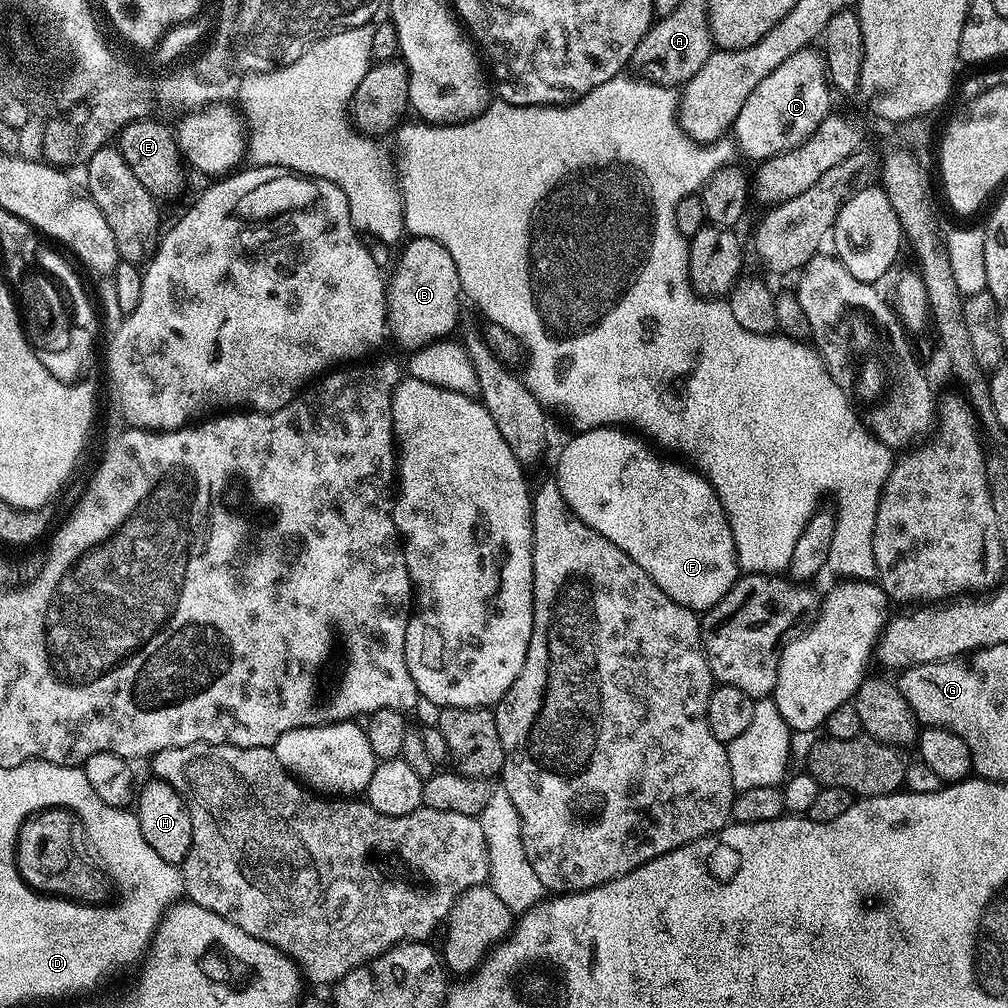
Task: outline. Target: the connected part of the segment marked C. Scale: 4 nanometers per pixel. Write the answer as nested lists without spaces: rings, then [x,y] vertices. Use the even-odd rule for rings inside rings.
[[[812,46],[798,50],[798,54],[790,54],[790,58],[786,58],[778,70],[772,71],[768,77],[762,78],[762,82],[758,82],[758,86],[754,86],[750,98],[746,98],[742,111],[738,113],[734,125],[734,142],[741,153],[745,152],[755,162],[786,154],[806,143],[818,130],[818,126],[822,126],[822,122],[833,111],[832,96],[834,92],[828,82],[828,68],[824,64],[823,55]]]

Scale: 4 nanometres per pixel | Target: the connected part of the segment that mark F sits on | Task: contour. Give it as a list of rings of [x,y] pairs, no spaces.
[[[609,426],[577,433],[561,450],[554,473],[558,490],[562,490],[562,498],[566,498],[573,514],[586,522],[586,526],[598,530],[602,538],[610,538],[622,554],[630,554],[630,558],[634,558],[634,562],[638,562],[638,566],[642,566],[642,570],[646,570],[646,574],[650,574],[674,602],[697,614],[713,608],[736,583],[738,565],[734,534],[711,482],[695,467],[659,456],[655,452],[657,449],[635,431]]]

